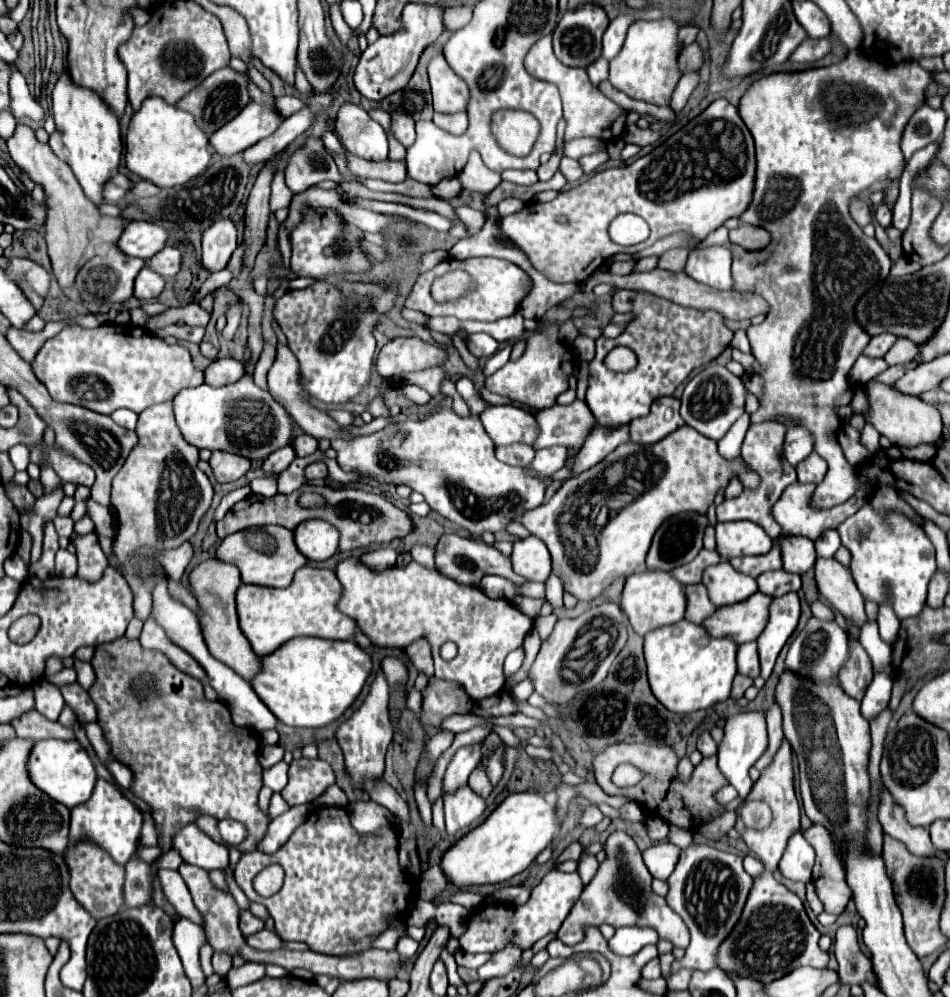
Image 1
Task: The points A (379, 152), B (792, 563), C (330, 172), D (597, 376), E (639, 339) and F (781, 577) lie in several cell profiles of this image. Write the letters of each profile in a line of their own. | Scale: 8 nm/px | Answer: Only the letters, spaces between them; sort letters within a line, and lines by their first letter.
A
B
C
D E
F

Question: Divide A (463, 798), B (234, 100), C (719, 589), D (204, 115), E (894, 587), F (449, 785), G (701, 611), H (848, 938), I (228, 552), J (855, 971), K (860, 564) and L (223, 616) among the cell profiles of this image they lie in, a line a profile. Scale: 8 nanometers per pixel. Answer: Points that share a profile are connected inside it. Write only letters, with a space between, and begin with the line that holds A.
A
B D
C
E K
F
G
H J
I
L

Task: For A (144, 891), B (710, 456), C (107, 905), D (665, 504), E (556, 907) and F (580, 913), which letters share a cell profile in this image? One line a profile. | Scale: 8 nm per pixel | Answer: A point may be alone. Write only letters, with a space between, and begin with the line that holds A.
A
B D
C
E
F

